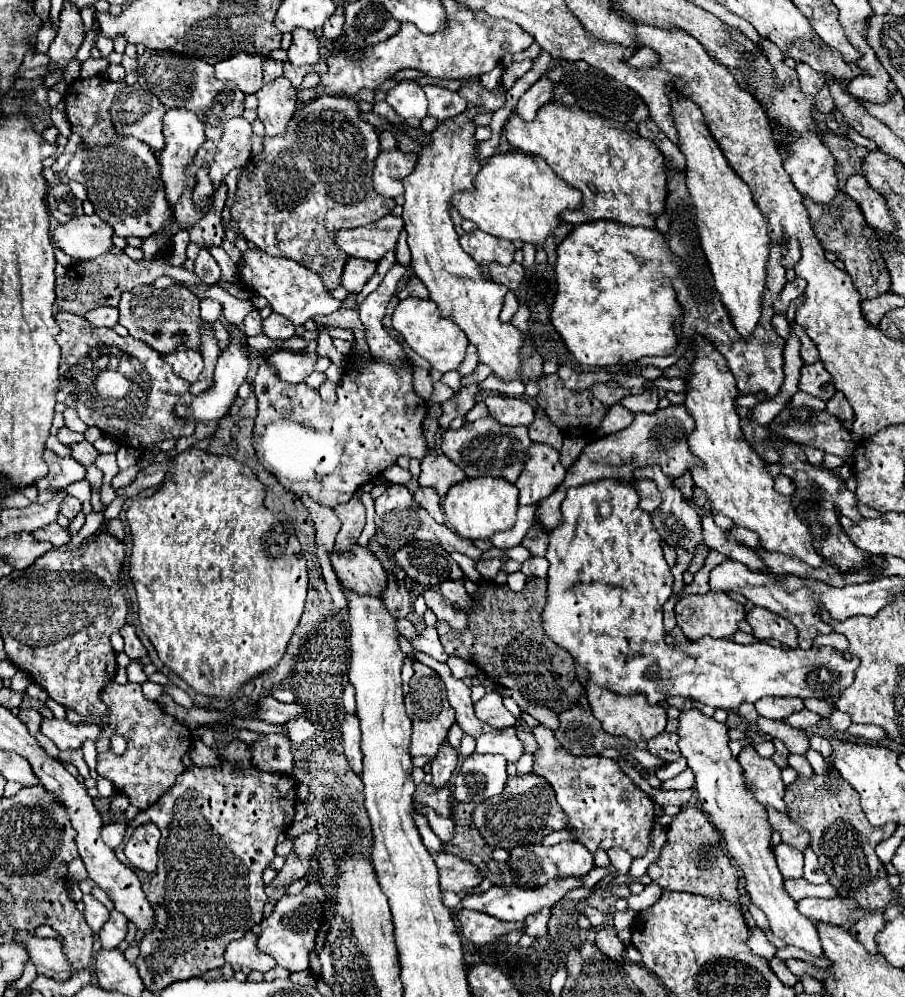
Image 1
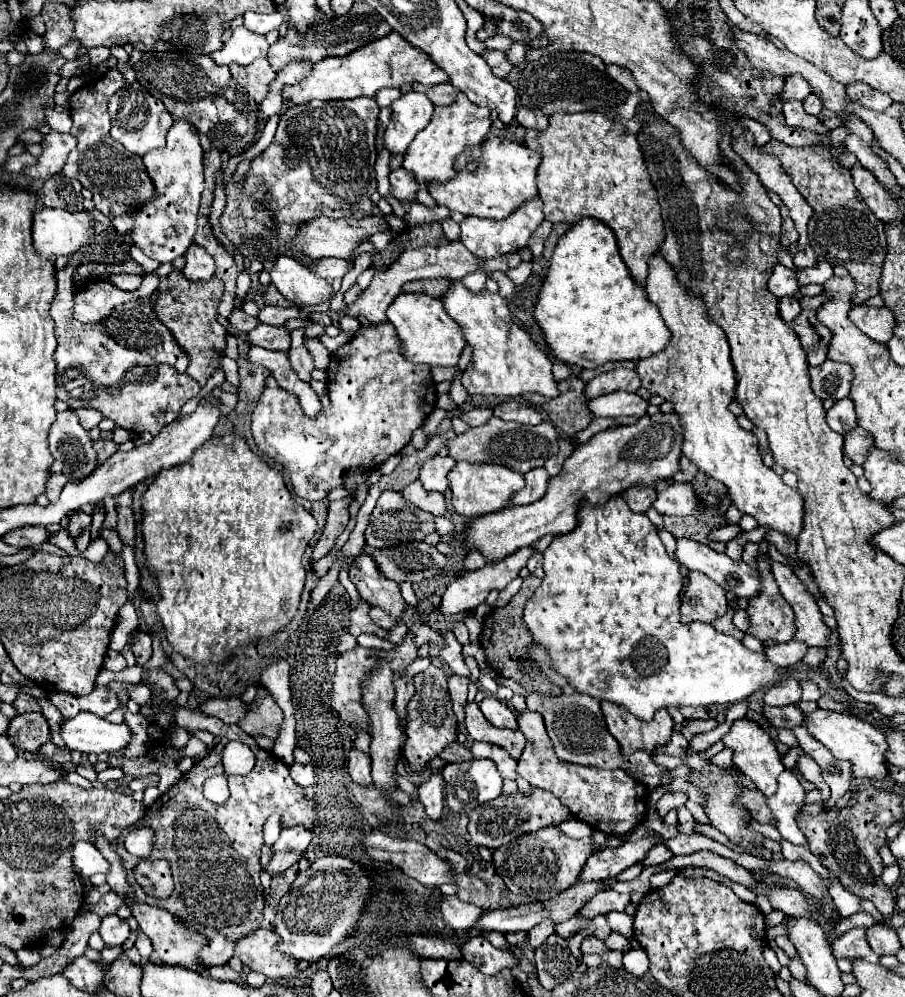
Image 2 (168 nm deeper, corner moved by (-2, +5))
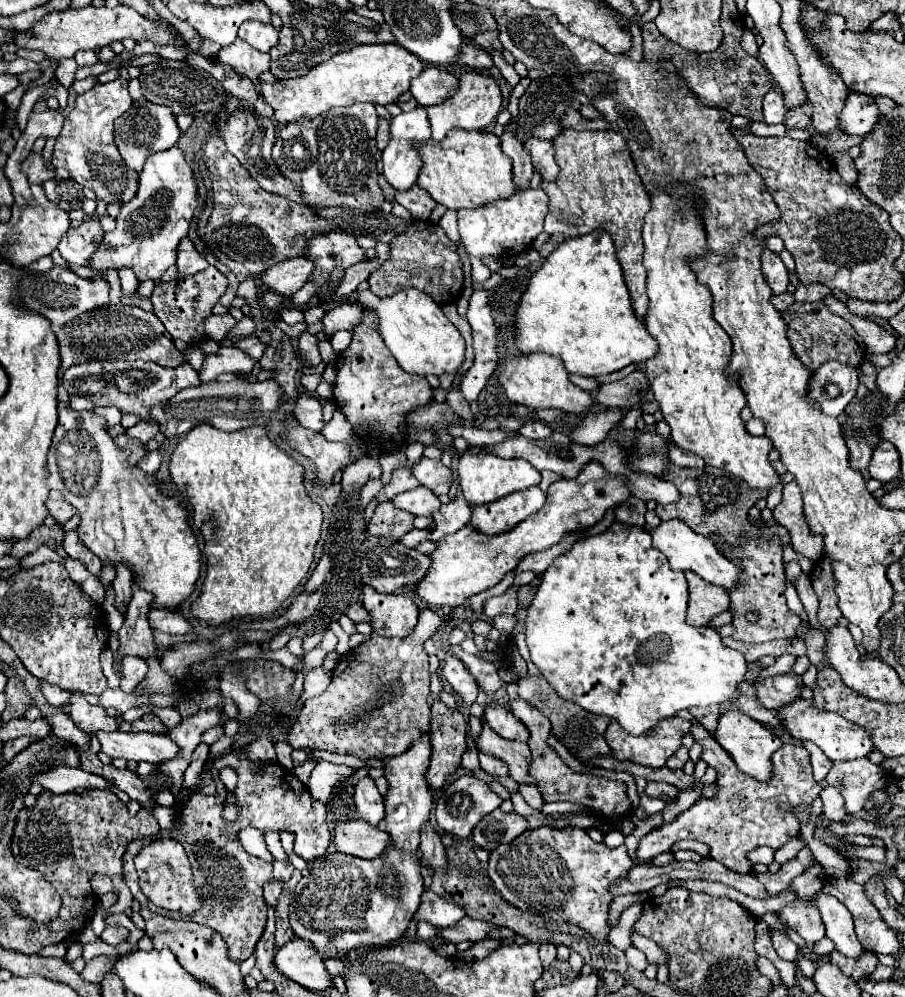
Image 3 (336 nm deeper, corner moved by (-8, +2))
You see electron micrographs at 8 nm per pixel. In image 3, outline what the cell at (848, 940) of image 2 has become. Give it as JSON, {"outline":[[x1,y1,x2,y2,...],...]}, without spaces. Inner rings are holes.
{"outline":[[832,951,830,961,832,961,834,965,838,965,840,971,842,971,848,979,852,979,852,981,864,979,864,977,870,975,870,973,876,969,876,965,878,965,876,955,870,953,870,951,866,951,866,955,864,955,862,959,846,959,846,955,842,955,840,951]]}

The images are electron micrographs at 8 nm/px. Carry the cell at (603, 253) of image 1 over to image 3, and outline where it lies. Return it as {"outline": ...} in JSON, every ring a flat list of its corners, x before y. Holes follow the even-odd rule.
{"outline":[[602,229,584,237,566,239,530,277,526,291,522,293,516,307,514,341,522,355,540,351,560,357,570,373,584,377,608,375,630,363,646,361,658,353,658,345,654,345,654,339,648,335,644,323,632,315,630,293,626,289,622,269,616,259,614,243]]}

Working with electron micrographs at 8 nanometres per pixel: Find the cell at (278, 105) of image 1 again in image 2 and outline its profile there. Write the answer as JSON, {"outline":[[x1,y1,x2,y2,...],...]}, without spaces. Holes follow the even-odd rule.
{"outline":[[266,58,252,62,248,68,240,68,238,64,230,66,232,78,252,94,256,102,262,102,270,90,270,84,276,80,276,72,270,68]]}

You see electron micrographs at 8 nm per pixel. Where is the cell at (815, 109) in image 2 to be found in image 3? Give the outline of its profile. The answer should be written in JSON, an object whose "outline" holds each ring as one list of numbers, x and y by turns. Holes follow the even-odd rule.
{"outline":[[806,103,806,109,802,107,802,111,790,111,784,119,784,125,790,129,794,129,794,127,804,129,810,125,810,115,812,115,812,107,810,107,810,103]]}

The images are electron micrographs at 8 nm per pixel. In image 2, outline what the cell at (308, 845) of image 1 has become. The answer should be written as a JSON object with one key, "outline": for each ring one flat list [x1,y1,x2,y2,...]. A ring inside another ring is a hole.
{"outline":[[276,852,264,870,270,872,272,876,276,876,276,874,284,872,286,868,290,868,292,864,300,862,300,858,302,858,302,854,298,854,298,852]]}

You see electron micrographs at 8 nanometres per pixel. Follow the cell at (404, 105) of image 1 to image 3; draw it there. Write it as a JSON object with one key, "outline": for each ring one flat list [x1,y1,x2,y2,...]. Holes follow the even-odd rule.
{"outline":[[420,105,410,113,400,113,398,117,392,119,390,125,390,143,388,147,382,151,382,163,384,163,384,179,396,189,396,191,408,191,418,177,420,171,420,155,416,151,416,147,420,143,424,143,426,139,430,139,430,121,426,115,426,109]]}

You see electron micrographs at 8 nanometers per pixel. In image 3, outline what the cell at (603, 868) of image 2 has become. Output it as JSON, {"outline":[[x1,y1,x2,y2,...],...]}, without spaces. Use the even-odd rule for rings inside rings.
{"outline":[[692,725,690,733,694,741,702,745,700,759,706,761,708,767,714,767,718,771,716,797,698,801,692,809,682,813,674,823,662,825,660,829,642,837,638,845,638,859,640,861,654,859,658,853,668,851,680,839,696,839,708,845,710,855,726,869,736,873,750,873,750,861,746,857,750,851,762,845,780,849,784,843,788,843,794,835,800,833,800,821,792,813,784,813,778,805,812,803,818,797,822,787,812,777,810,753,802,745,794,745,794,743,782,745,772,755,772,777,768,781,756,781,750,775,738,771,730,753,724,751,724,747,720,747,714,735,708,733,702,725]]}

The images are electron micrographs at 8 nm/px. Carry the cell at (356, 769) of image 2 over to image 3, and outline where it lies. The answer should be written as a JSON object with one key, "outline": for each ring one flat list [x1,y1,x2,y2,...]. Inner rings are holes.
{"outline":[[364,777,354,787,354,805,358,817,370,825,378,825,384,819,384,797,378,793,374,779]]}

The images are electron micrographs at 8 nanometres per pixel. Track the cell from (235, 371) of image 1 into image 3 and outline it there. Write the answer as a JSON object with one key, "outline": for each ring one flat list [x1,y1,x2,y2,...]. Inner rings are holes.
{"outline":[[159,450,150,451,147,457,138,464,138,467,146,474,154,475,162,464,162,456]]}

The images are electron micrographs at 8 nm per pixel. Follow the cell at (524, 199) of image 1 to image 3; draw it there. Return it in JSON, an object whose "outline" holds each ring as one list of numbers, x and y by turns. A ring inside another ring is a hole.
{"outline":[[452,129,442,141,434,143,428,139,428,143,422,143,418,147,418,153,422,155,422,169,418,173,418,187,430,193,430,197,446,205,448,209,474,209,482,207,494,199,506,199,506,195,514,195,514,183,512,183,512,171,510,171,510,159,502,153,500,139,494,133,488,131,464,131,464,129]]}

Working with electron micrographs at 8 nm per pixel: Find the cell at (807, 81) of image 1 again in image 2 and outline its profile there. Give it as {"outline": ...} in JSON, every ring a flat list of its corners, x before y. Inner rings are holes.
{"outline":[[792,74,784,84,786,84,784,92,782,92,784,100,790,100,790,98,806,100,812,94,812,86,800,74]]}

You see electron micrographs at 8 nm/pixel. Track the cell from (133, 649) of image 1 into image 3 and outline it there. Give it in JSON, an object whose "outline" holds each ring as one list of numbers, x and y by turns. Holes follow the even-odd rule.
{"outline":[[126,657,124,667,122,667,122,679,120,679,120,689,130,693,136,689,136,685,144,679,148,671,148,665,140,657]]}

